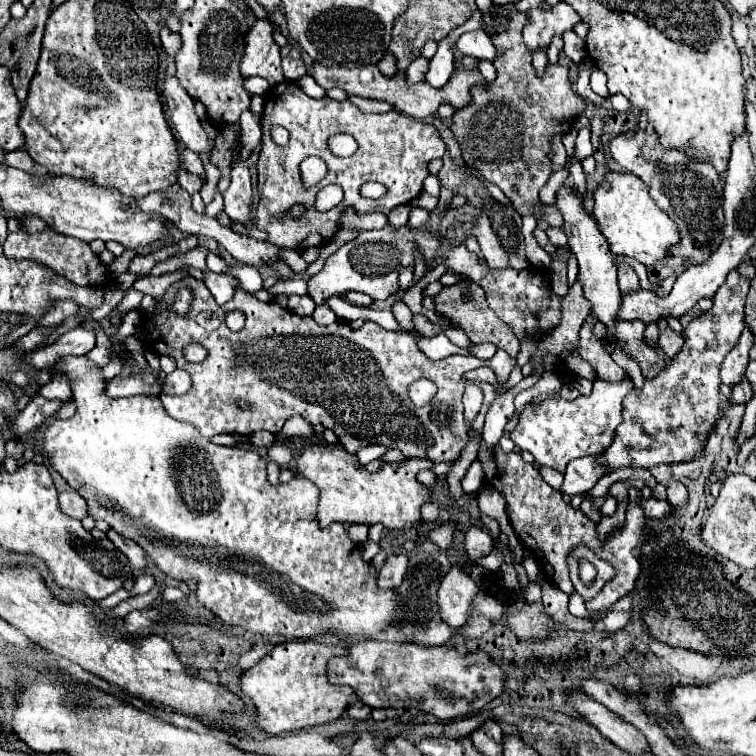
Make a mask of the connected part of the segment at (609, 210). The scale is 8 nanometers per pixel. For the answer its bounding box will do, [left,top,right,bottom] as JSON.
[594,172,680,266]

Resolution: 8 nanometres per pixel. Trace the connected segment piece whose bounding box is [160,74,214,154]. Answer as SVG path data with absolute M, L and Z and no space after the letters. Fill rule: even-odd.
M166 74L160 94L162 94L166 116L178 140L196 154L204 154L204 152L210 154L214 148L214 142L208 138L206 130L202 128L202 122L194 112L194 100L182 88L178 78Z

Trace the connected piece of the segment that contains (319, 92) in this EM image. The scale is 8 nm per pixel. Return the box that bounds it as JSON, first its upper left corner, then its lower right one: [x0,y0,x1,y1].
[294,76,326,98]

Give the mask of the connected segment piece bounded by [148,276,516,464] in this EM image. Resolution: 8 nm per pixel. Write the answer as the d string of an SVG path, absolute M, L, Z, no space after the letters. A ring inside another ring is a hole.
M188 276L188 278L184 278L184 280L176 282L176 284L172 284L172 286L168 288L166 296L164 296L164 304L168 306L166 312L156 320L154 332L148 334L148 336L150 336L150 344L152 344L154 352L174 356L176 362L178 362L178 368L190 372L190 376L192 376L192 388L190 388L186 394L180 394L180 396L164 396L164 398L162 398L162 404L164 404L166 412L172 414L174 418L184 420L184 422L192 422L194 426L198 426L200 434L204 434L206 438L212 438L212 436L216 436L216 434L230 434L230 432L250 436L252 432L258 432L258 430L268 430L268 432L274 434L274 432L282 430L284 422L286 422L290 416L300 414L300 416L306 418L310 424L322 424L324 428L330 428L330 430L336 428L336 424L338 424L338 442L340 442L340 444L344 446L344 450L350 452L350 454L354 454L358 448L368 446L368 444L382 444L382 446L386 446L386 448L396 448L396 450L400 450L406 458L430 458L434 464L440 464L440 462L456 462L456 458L460 456L460 450L470 442L470 432L468 432L468 430L474 428L476 432L482 432L484 416L486 416L490 404L492 404L494 398L496 398L496 392L494 392L494 386L492 386L492 384L488 384L488 382L476 382L476 384L484 390L484 404L482 404L482 408L480 408L476 420L474 420L472 424L468 424L468 422L464 420L464 408L462 408L462 394L464 394L464 386L466 386L466 382L462 380L462 374L468 372L468 370L472 370L472 368L476 368L476 366L490 366L490 368L494 370L494 374L496 374L496 380L498 380L498 382L506 382L508 376L510 376L510 372L512 372L512 368L516 366L516 358L504 354L504 350L496 350L496 354L494 354L488 362L482 362L482 360L478 360L478 358L474 358L474 356L456 356L456 354L454 354L454 356L448 356L448 358L444 358L444 360L432 362L432 360L426 358L426 354L418 348L414 336L410 336L410 334L406 334L406 332L390 332L390 330L380 328L380 326L374 324L374 322L364 322L362 328L358 328L358 330L352 330L352 328L350 328L348 324L344 324L344 322L334 322L334 324L330 324L330 326L318 326L312 316L298 316L298 314L294 314L292 310L282 308L278 302L260 302L258 298L254 298L250 292L246 292L246 290L242 290L242 288L236 290L236 294L234 294L234 298L232 298L230 302L226 302L224 306L218 306L216 300L214 300L214 296L212 296L210 290L206 288L206 284L204 284L202 280L192 278L192 276ZM182 288L190 288L190 292L192 292L190 310L188 310L188 314L184 314L184 316L182 316L182 314L176 314L176 312L172 310L174 298L176 298L178 290L182 290ZM230 310L242 310L242 312L246 314L246 326L244 326L240 332L230 332L228 326L226 326L226 322L224 322L224 316L226 316L226 312L230 312ZM188 344L202 344L202 346L208 350L208 356L206 356L202 362L188 362L188 360L184 360L184 348L186 348ZM420 378L428 378L428 380L436 382L438 394L430 400L430 404L426 404L426 406L422 406L422 408L416 408L416 406L410 402L410 398L408 398L408 386L410 386L412 382L420 380ZM236 398L244 398L244 400L252 402L254 408L252 408L250 412L236 410L236 404L234 404Z

